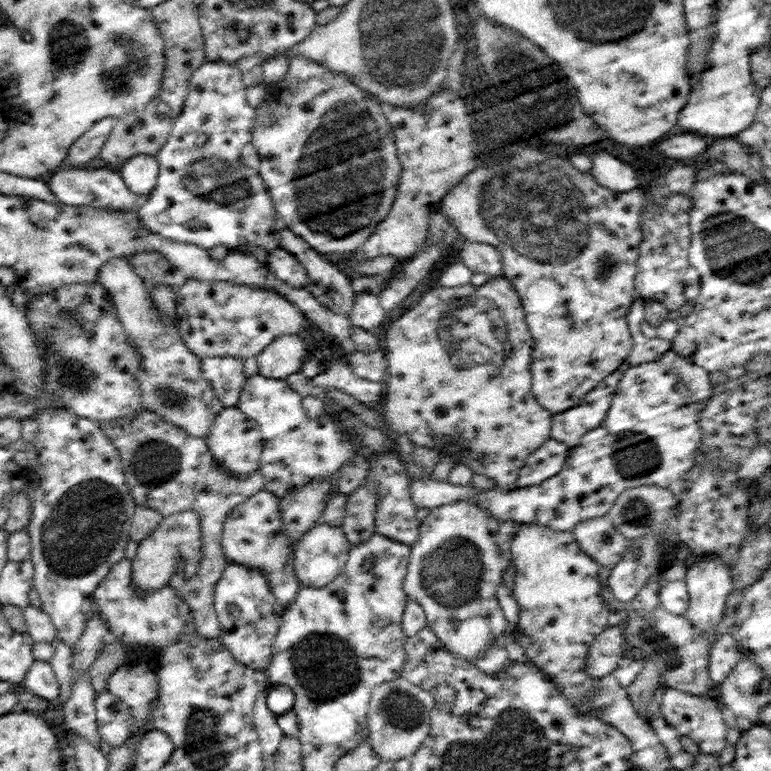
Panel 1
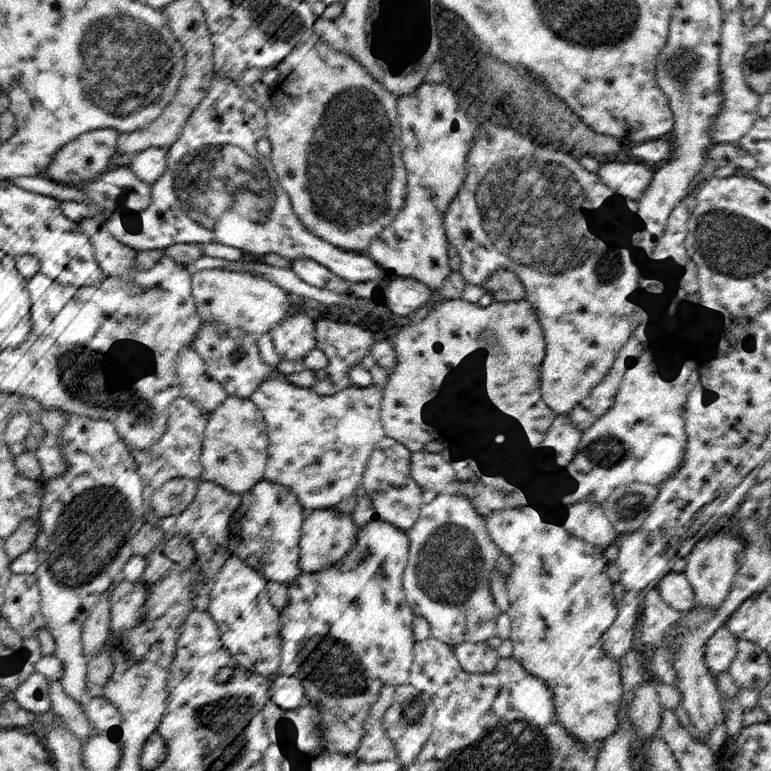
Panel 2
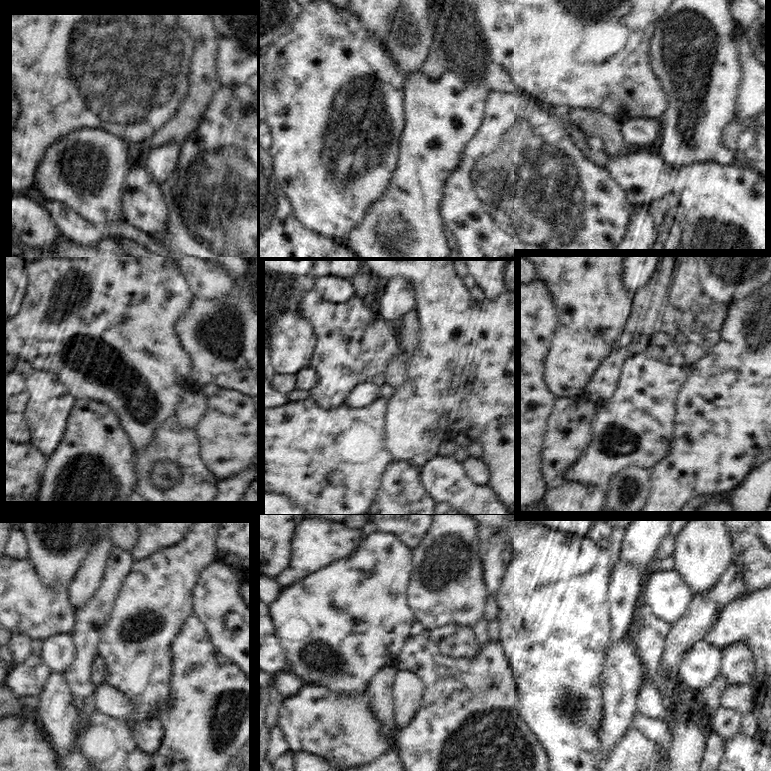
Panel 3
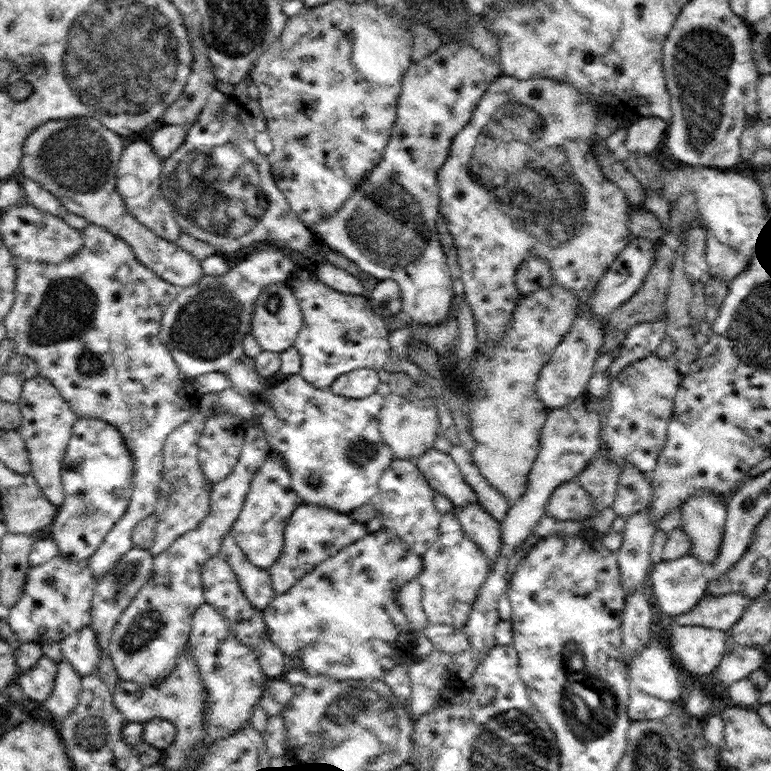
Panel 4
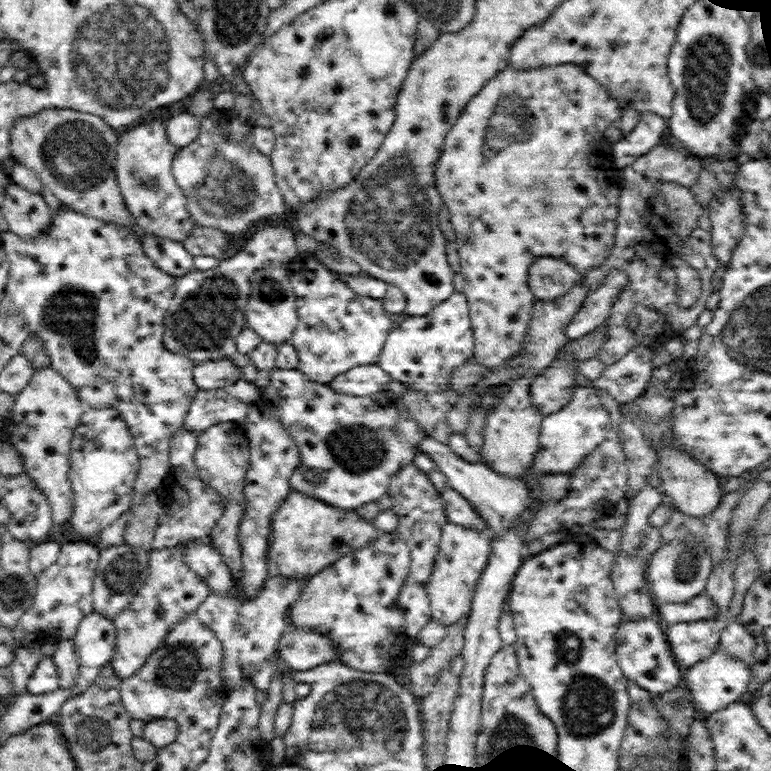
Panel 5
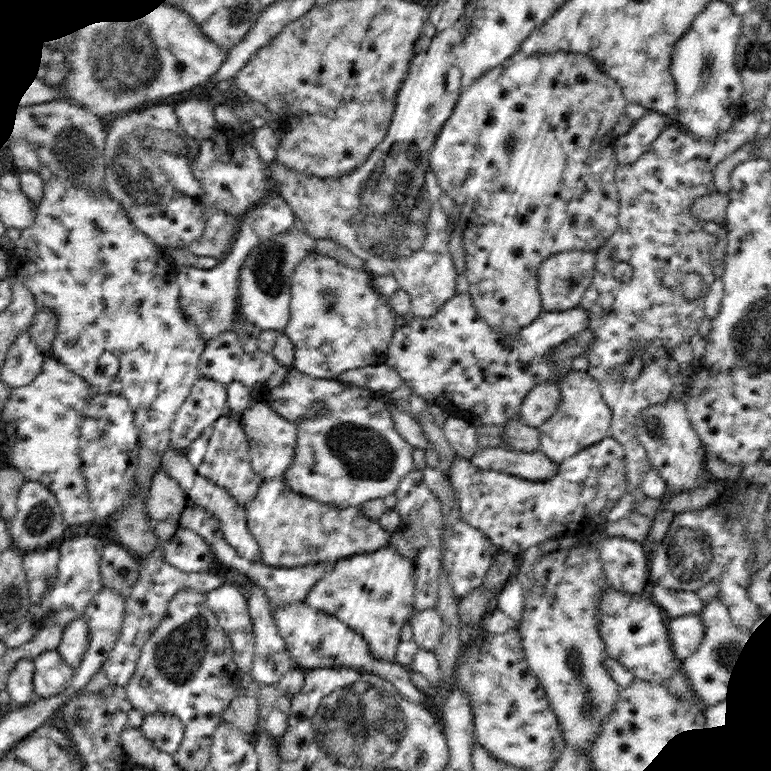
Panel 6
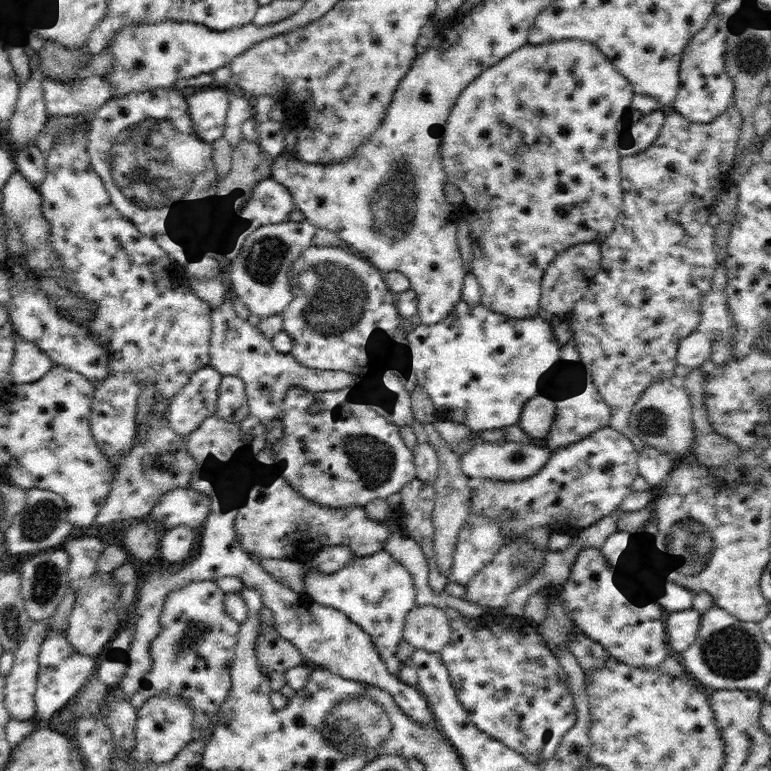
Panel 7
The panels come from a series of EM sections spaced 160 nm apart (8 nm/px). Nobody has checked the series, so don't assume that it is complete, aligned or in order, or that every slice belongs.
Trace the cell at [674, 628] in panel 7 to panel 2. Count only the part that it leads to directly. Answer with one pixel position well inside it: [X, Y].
[721, 650]

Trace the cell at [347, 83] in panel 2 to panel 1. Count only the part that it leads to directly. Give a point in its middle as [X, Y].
[328, 156]

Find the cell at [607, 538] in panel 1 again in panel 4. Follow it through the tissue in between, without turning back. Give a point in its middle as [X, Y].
[571, 501]

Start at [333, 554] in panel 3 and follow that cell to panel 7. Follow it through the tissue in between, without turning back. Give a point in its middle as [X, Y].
[275, 522]

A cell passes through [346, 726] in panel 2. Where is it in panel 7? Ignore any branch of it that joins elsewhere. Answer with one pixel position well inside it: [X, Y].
[376, 592]

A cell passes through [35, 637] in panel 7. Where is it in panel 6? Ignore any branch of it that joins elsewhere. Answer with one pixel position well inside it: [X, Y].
[20, 686]

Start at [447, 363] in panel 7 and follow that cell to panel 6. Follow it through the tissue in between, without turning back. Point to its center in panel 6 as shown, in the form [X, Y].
[455, 360]

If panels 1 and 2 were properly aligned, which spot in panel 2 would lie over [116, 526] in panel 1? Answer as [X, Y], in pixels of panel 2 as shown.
[119, 537]

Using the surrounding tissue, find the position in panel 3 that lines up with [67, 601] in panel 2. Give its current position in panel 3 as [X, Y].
[54, 583]

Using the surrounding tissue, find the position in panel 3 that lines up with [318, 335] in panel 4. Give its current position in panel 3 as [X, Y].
[329, 348]

